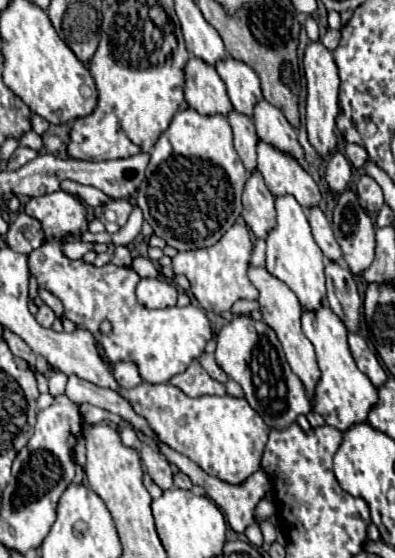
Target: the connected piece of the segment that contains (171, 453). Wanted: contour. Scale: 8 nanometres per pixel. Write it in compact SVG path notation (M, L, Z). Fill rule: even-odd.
M160 443L160 451L162 451L162 455L166 455L166 459L168 459L172 465L176 465L182 473L186 473L194 485L200 485L200 487L206 489L208 497L220 507L222 513L226 513L226 521L230 523L230 527L232 527L236 533L244 533L246 527L250 527L250 525L256 523L254 509L256 509L258 501L266 495L266 491L270 491L270 487L272 487L272 483L270 483L270 479L268 479L268 475L266 475L264 471L254 473L254 475L248 477L242 485L230 485L230 483L224 483L224 481L220 481L220 479L216 479L216 477L212 477L212 475L206 475L206 473L204 473L196 463L192 463L188 457L176 453L174 449L170 449L170 447L166 447L166 445L162 445L162 443Z

